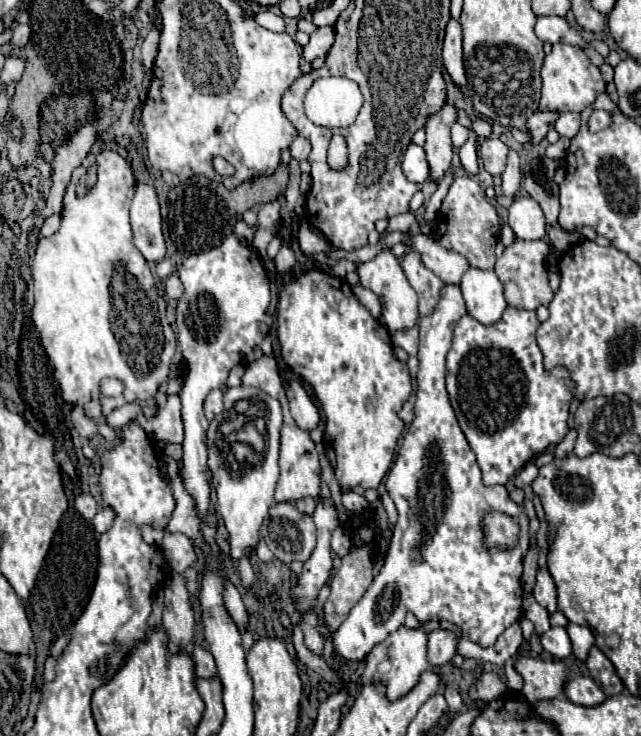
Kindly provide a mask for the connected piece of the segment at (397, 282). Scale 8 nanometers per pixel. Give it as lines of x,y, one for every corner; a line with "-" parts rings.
385,249
380,252
375,259
361,263
359,265
359,285
371,289
383,307
383,325
389,329
389,333
395,333
397,329
407,329
413,327
419,319
419,311
417,311
417,293
415,289
409,285
399,261
395,259
391,250

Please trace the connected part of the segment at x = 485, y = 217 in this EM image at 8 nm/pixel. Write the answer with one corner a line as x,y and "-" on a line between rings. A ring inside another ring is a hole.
461,175
453,181
447,197
443,199
443,205
439,209
439,215
435,219
435,237
439,243
455,253
463,253
469,265
475,267
493,267
495,265
495,245
499,241
499,215
493,203
487,201
481,185
467,177

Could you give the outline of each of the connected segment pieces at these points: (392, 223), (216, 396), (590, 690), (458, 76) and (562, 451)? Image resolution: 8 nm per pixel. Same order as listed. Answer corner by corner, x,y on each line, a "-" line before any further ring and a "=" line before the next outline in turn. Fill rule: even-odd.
403,213
403,215
391,217
391,219
389,219
389,227
381,233
381,237
385,237
389,232
408,232
409,229
411,229
411,225
413,225
413,221
415,221
413,213
=
213,389
205,399
205,417
207,417
207,421
213,421
213,417
219,415
221,411
223,411
223,391
=
583,675
569,677
565,681
563,695
569,701
573,701
577,705
587,705
587,707
605,701
605,693
601,691
601,687
597,687
597,683
593,683
591,677
583,677
=
449,19
445,29
445,43
443,43
443,65
451,79
465,89
465,69
463,69
463,49
461,49
461,25
457,19
=
571,429
567,435
565,435
565,439
563,439
557,447
554,449
554,456
557,459
562,459
567,457
567,455
571,455
573,453
575,441
577,438
577,433
575,433
575,429

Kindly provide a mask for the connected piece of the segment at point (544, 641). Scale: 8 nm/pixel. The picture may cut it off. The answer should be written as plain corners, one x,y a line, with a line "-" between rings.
551,627
541,635
541,645
555,659
565,659
571,655
571,641
565,627

